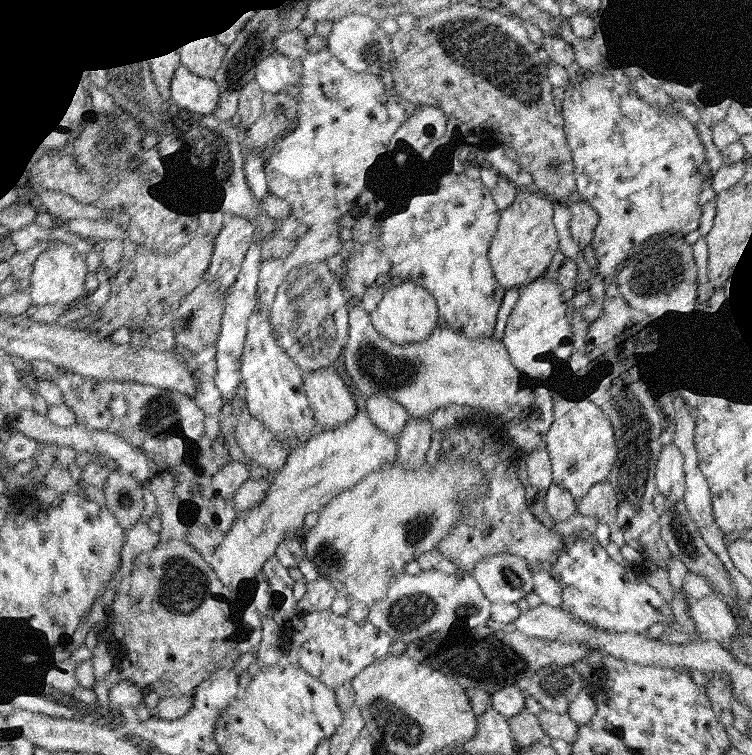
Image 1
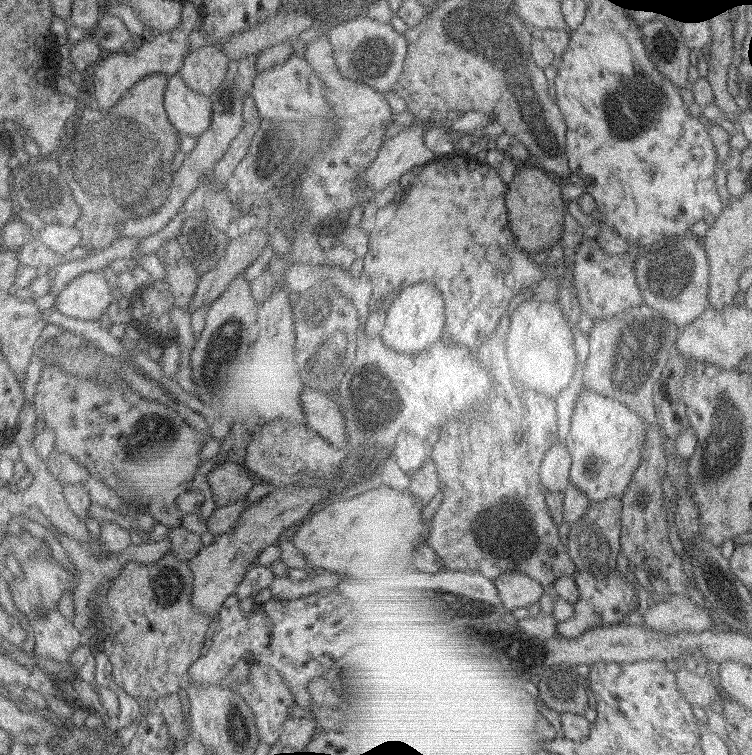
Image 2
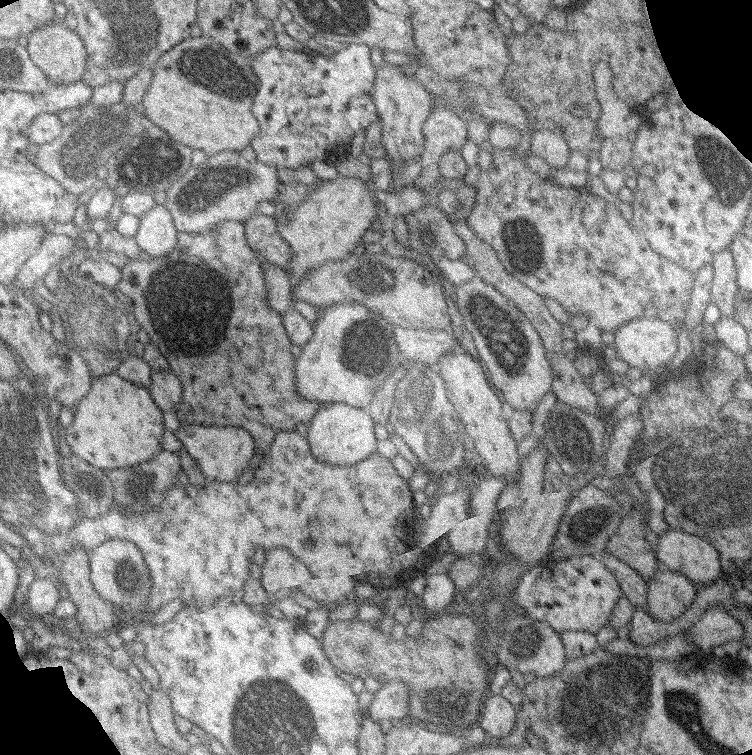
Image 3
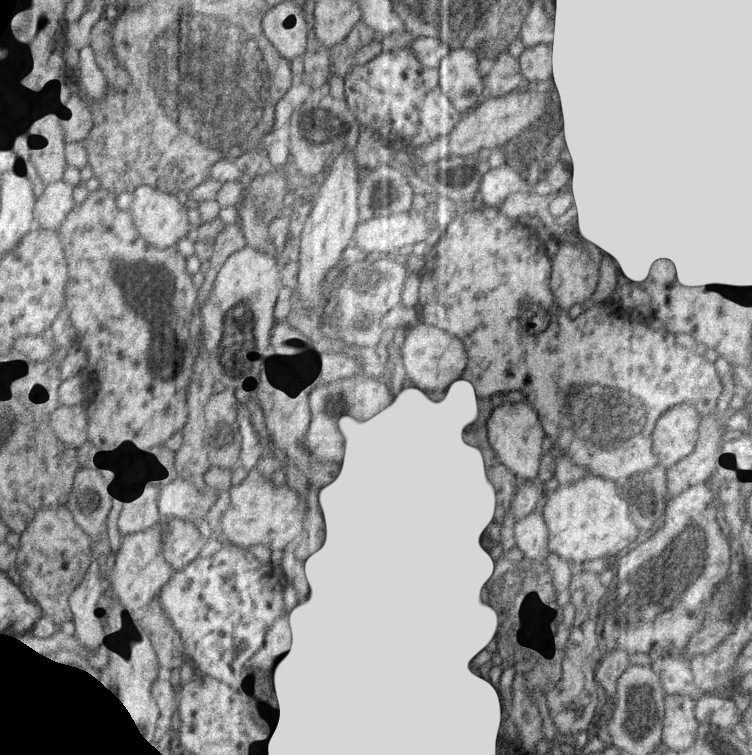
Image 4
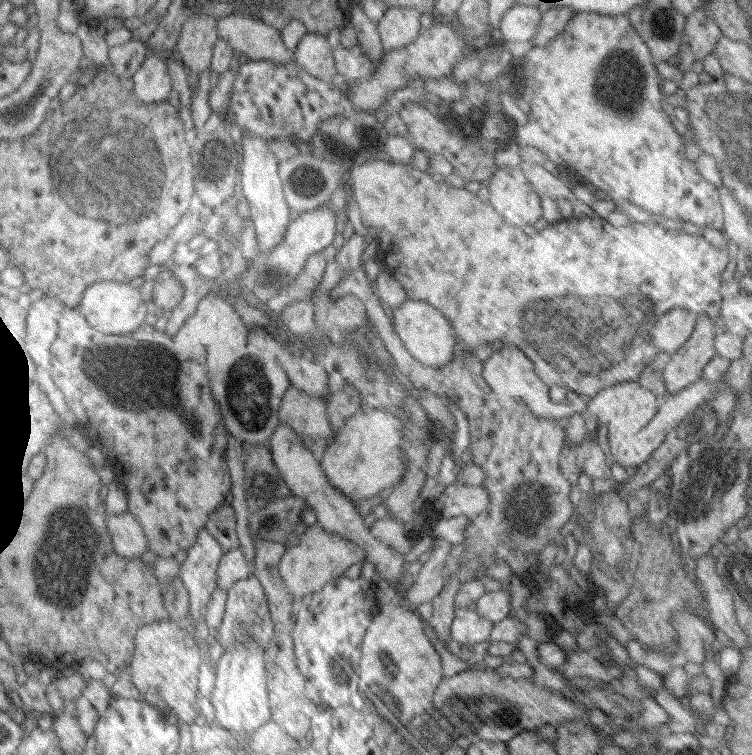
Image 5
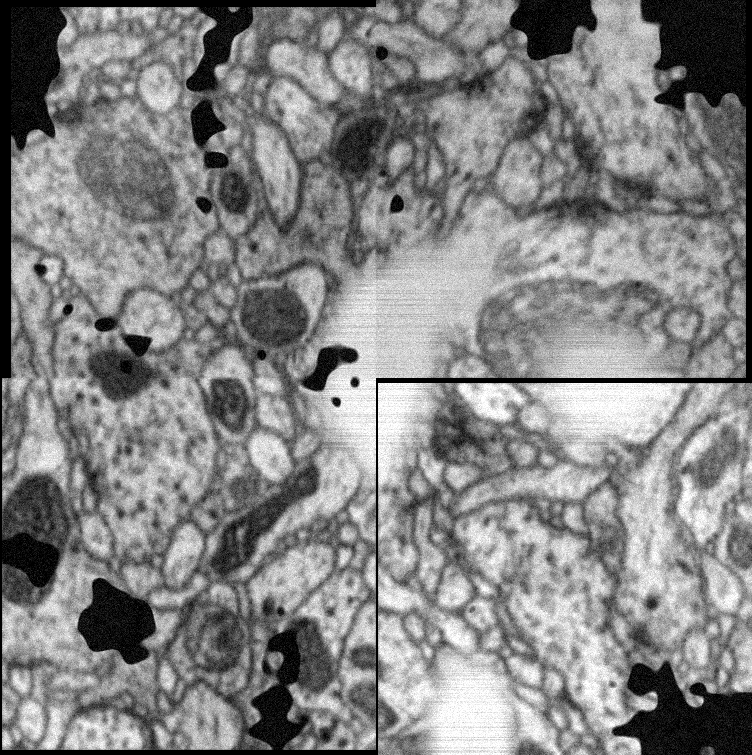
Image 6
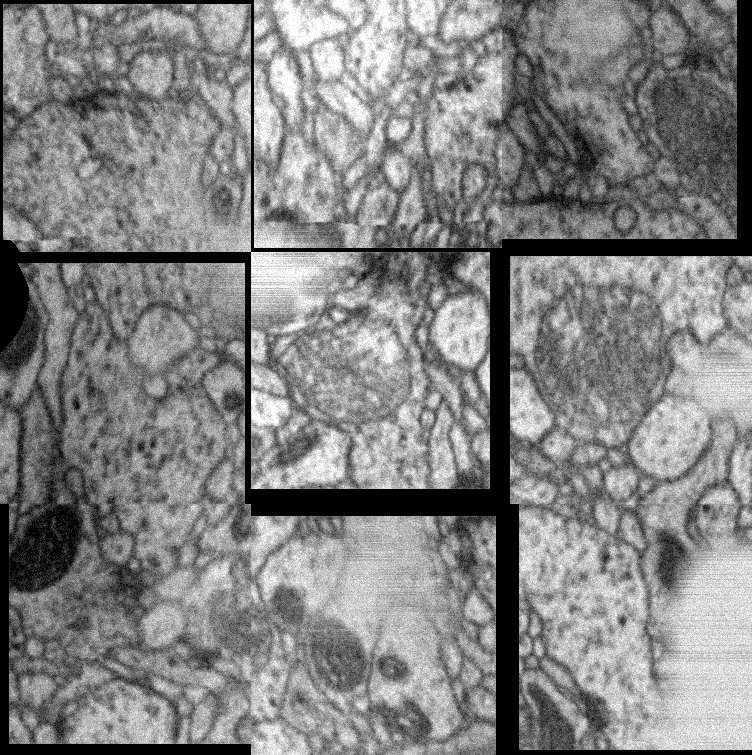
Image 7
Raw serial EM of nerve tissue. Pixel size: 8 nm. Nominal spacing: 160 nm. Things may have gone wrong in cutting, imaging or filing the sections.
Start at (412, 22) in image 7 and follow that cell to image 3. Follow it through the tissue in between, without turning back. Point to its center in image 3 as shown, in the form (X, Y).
(498, 716)

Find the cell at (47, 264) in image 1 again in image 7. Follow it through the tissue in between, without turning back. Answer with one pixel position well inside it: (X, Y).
(163, 335)

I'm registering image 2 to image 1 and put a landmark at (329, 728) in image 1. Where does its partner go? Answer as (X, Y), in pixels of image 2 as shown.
(300, 707)

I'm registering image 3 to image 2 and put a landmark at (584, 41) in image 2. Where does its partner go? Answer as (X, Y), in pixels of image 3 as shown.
(344, 748)

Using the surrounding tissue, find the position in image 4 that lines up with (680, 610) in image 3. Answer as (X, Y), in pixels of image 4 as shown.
(337, 4)

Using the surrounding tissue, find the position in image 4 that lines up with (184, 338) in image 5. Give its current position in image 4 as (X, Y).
(216, 287)

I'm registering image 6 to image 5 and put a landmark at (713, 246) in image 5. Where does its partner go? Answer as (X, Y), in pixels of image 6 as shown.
(720, 232)

